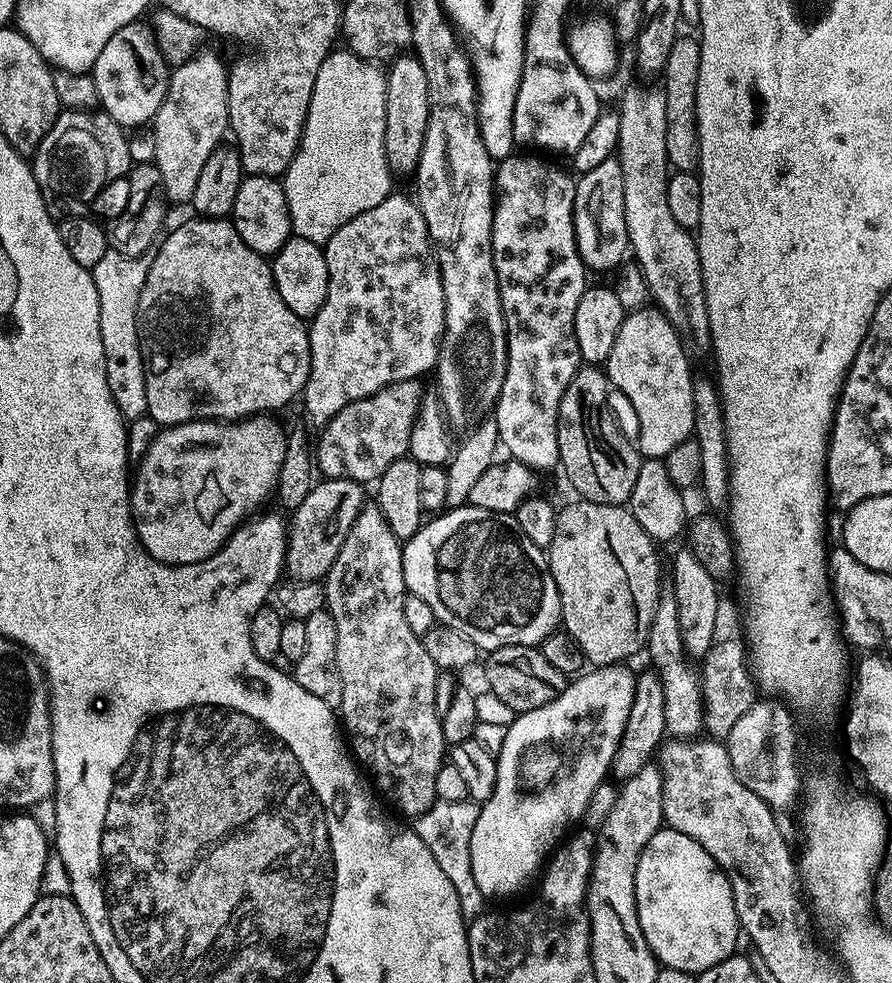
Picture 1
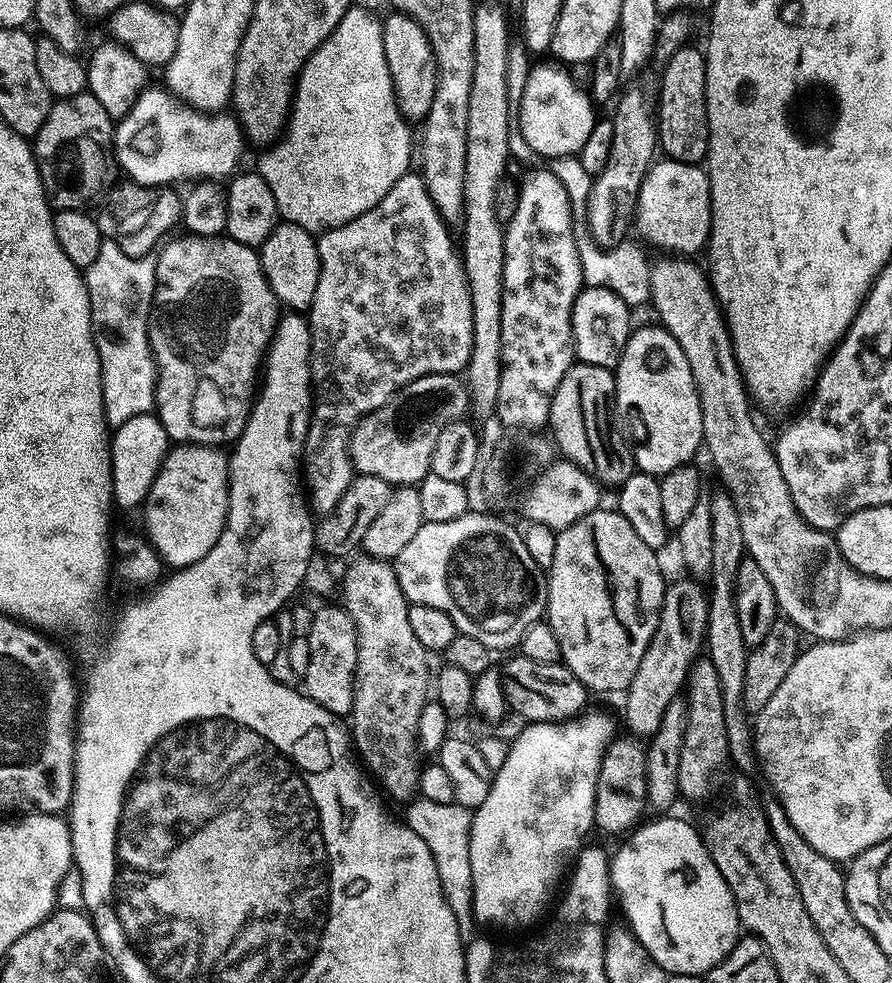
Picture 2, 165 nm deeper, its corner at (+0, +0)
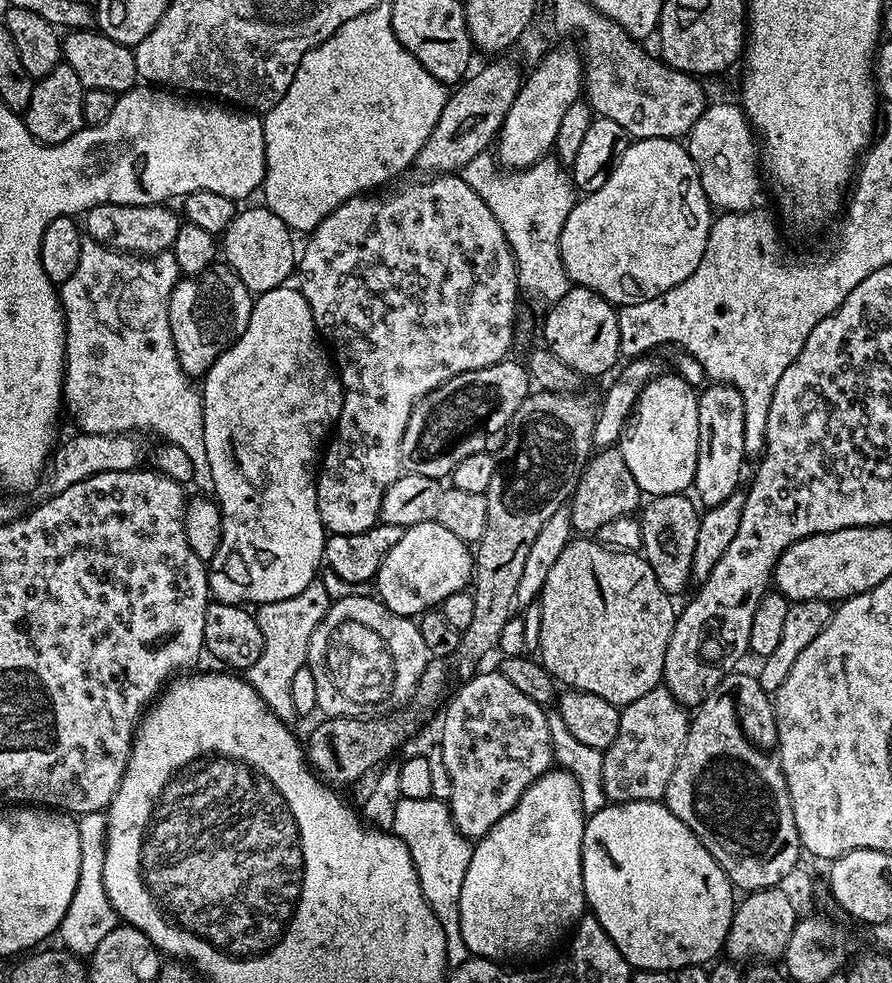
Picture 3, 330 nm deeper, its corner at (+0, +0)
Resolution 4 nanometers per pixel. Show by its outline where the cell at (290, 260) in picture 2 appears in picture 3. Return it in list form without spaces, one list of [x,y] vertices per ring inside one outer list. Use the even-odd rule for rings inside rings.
[[[267,206],[237,211],[222,233],[223,263],[232,269],[253,294],[281,287],[298,264],[298,248],[292,245],[293,233]]]

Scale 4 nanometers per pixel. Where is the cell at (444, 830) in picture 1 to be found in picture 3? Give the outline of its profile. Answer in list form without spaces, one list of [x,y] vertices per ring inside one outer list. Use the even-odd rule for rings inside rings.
[[[401,798],[394,810],[391,831],[408,847],[410,858],[414,858],[422,894],[444,931],[448,964],[455,966],[469,959],[468,947],[462,942],[460,933],[460,899],[462,878],[466,878],[466,866],[470,866],[473,841],[456,829],[447,803],[435,798]]]

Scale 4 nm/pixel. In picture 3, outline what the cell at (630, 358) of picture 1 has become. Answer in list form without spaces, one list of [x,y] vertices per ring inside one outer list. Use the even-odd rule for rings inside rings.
[[[667,372],[656,376],[644,387],[636,405],[632,407],[632,414],[628,417],[618,445],[622,458],[626,458],[626,466],[630,466],[630,474],[634,474],[634,482],[638,482],[641,493],[652,498],[687,493],[693,487],[695,463],[698,461],[697,389],[692,389],[682,377]]]

